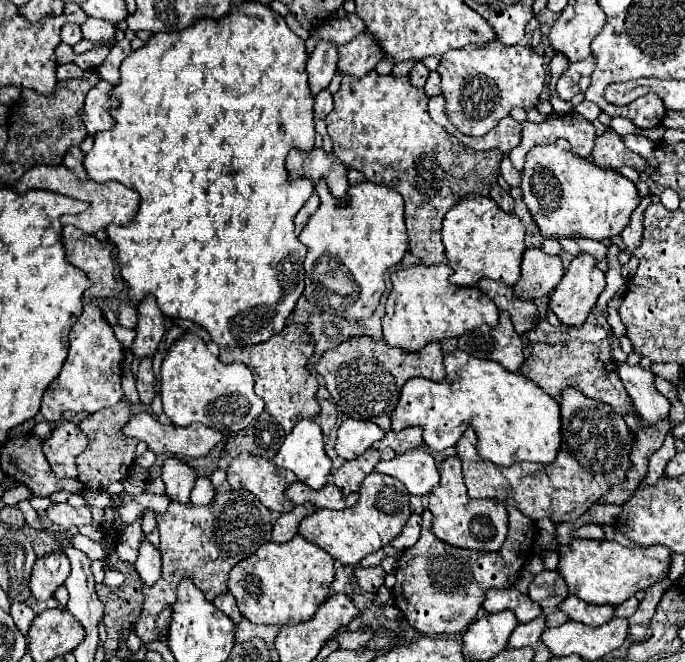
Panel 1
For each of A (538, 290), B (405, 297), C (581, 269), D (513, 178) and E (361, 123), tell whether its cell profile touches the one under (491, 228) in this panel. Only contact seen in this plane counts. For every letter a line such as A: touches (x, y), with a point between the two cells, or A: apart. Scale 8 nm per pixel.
A: touches (520, 266)
B: touches (452, 282)
C: apart
D: apart
E: touches (446, 213)

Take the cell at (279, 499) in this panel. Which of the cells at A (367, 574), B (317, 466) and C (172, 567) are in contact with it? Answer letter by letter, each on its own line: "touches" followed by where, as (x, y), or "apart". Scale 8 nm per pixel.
A: apart
B: touches (285, 469)
C: touches (258, 500)

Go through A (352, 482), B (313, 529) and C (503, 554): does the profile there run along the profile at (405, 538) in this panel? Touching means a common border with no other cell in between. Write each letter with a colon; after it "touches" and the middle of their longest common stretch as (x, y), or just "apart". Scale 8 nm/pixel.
A: apart
B: touches (401, 530)
C: touches (419, 535)

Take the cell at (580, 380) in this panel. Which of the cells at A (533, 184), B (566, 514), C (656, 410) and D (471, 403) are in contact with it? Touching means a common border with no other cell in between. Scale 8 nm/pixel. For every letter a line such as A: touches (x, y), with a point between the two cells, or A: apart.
A: apart
B: touches (590, 398)
C: touches (625, 390)
D: touches (538, 386)

